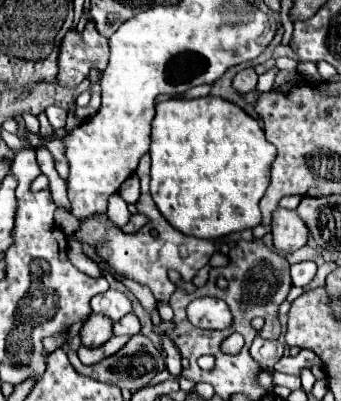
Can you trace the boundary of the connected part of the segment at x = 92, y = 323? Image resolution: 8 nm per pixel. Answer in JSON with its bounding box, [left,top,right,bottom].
[80,314,112,348]

